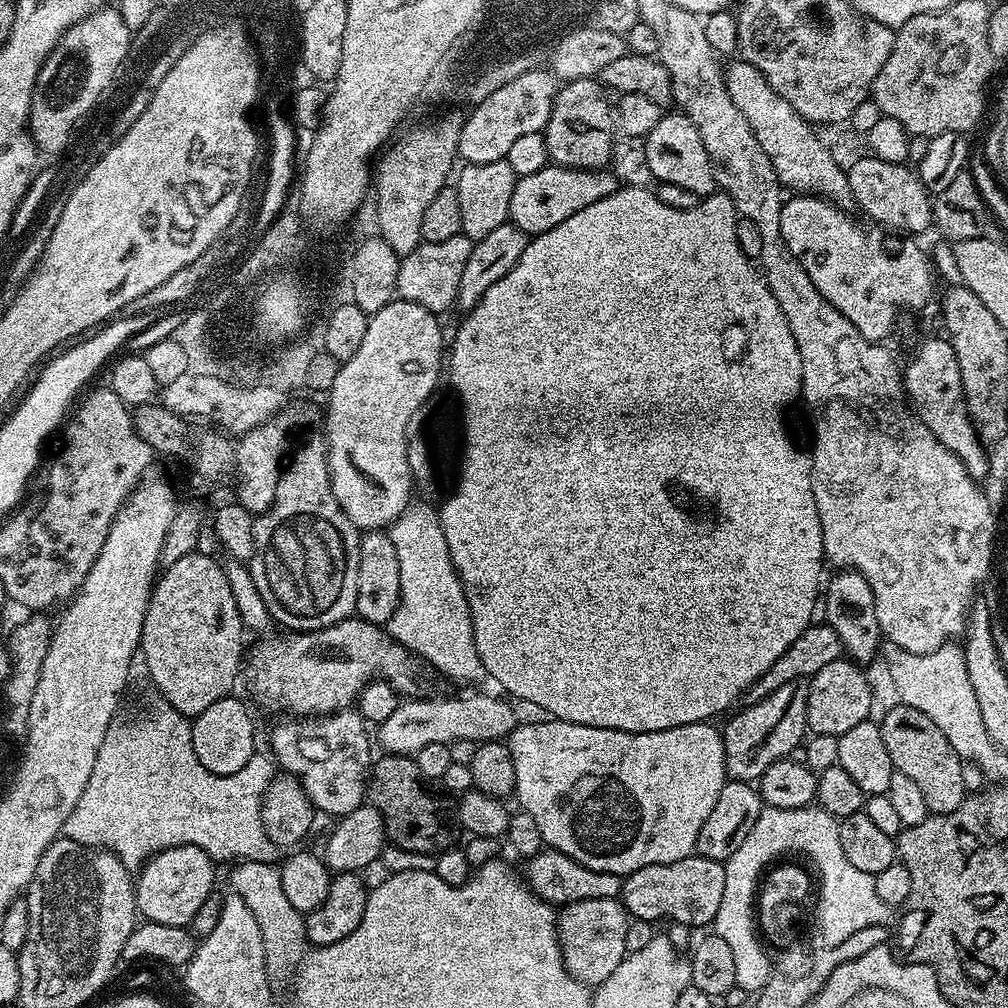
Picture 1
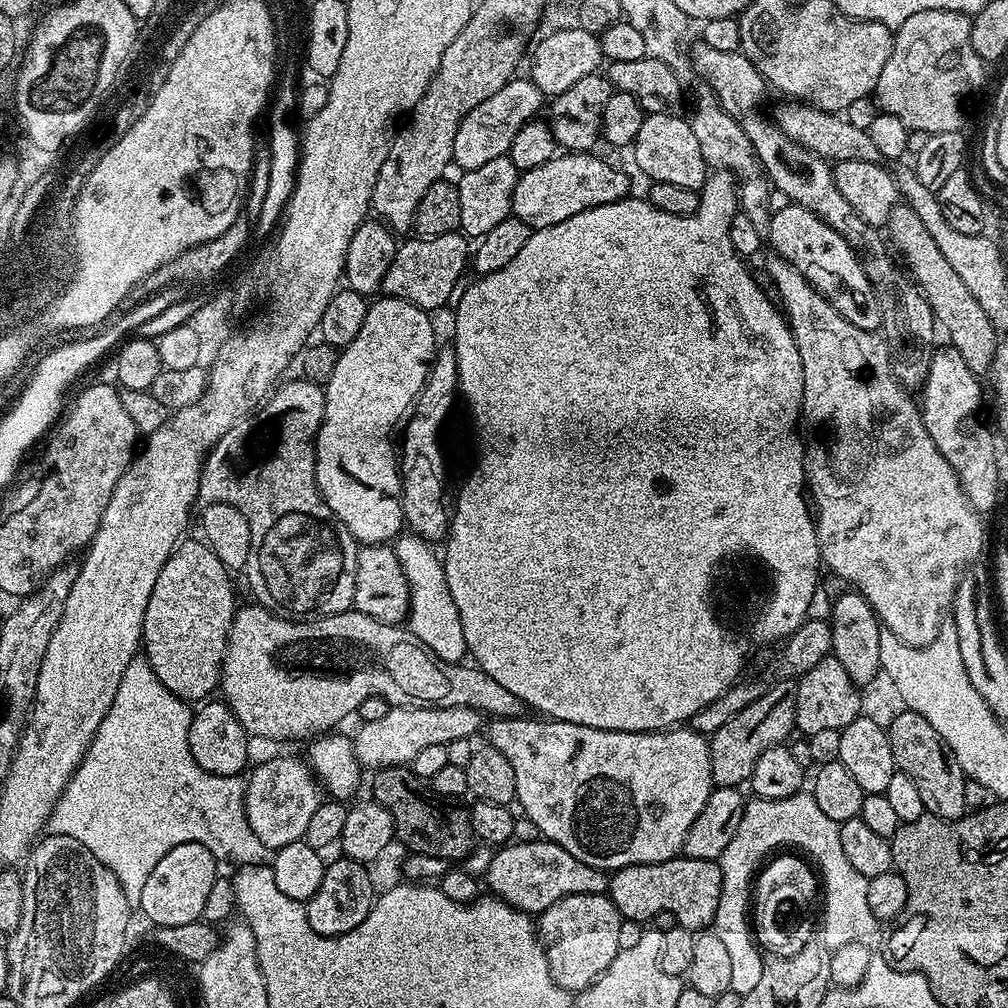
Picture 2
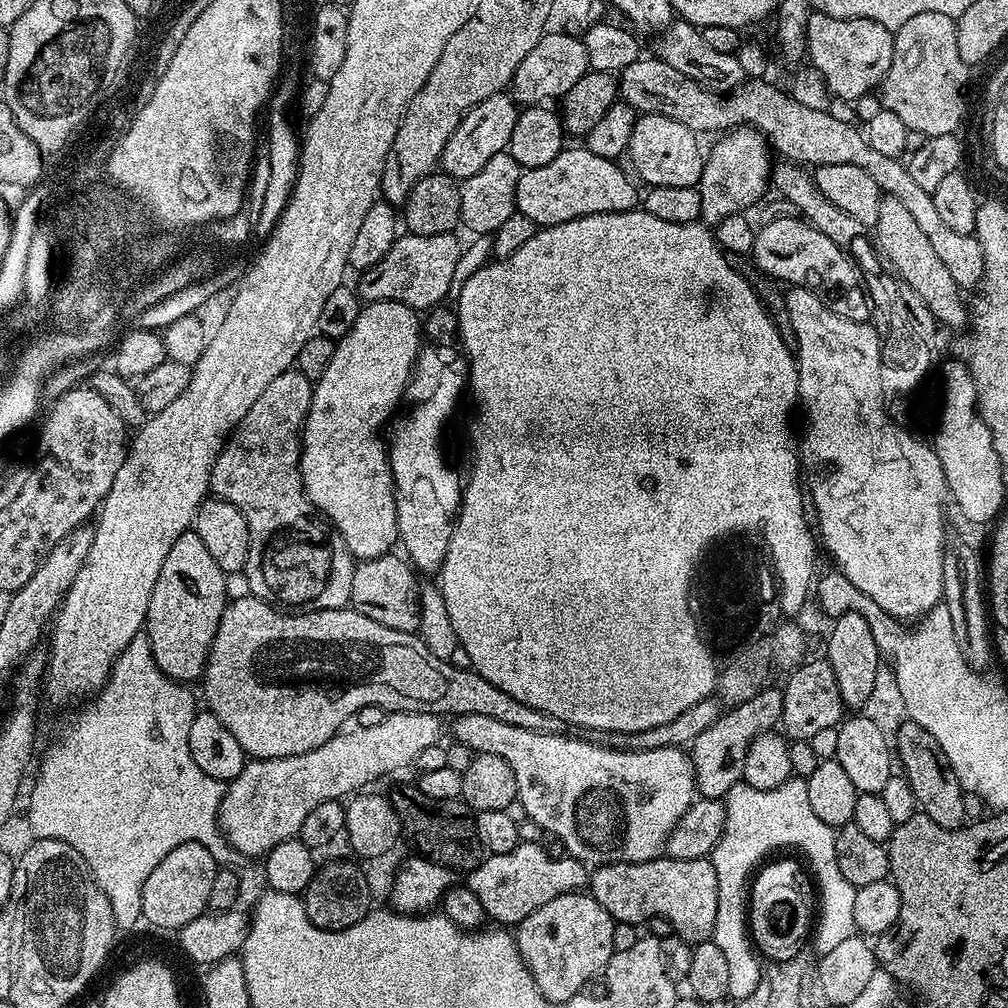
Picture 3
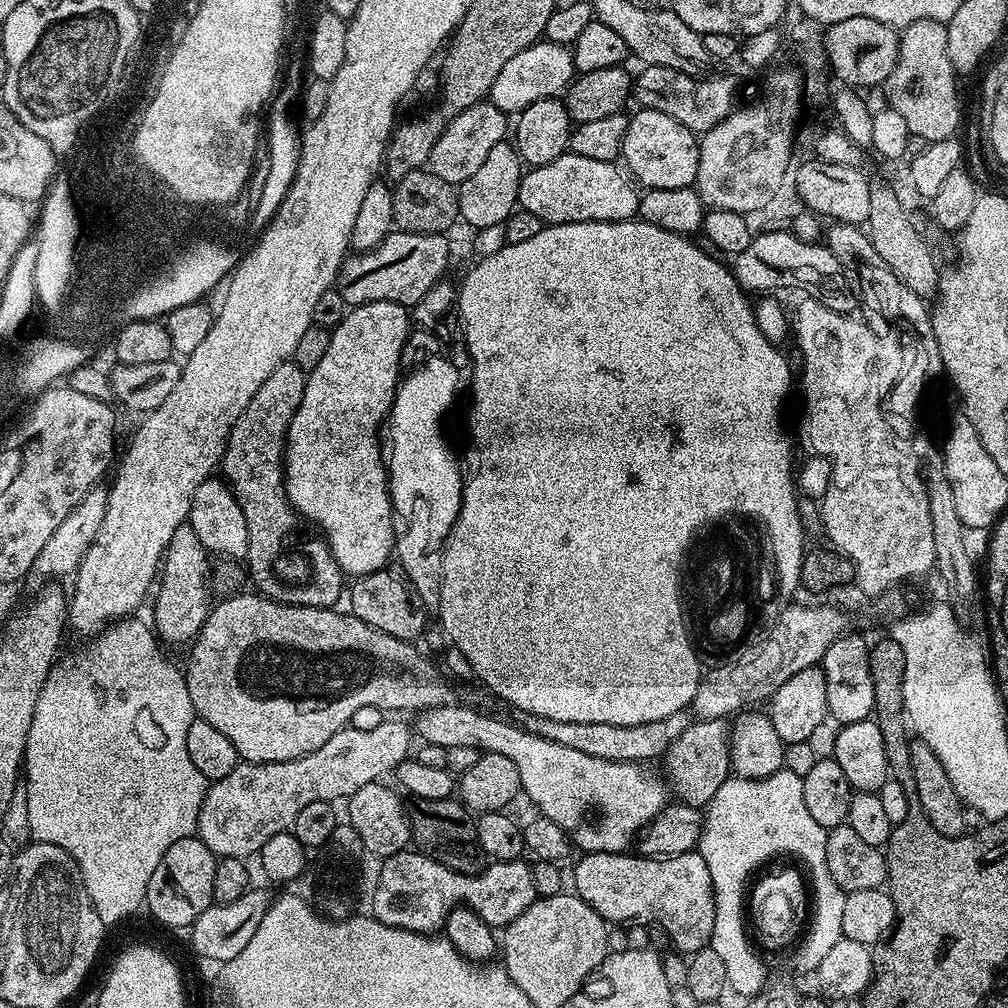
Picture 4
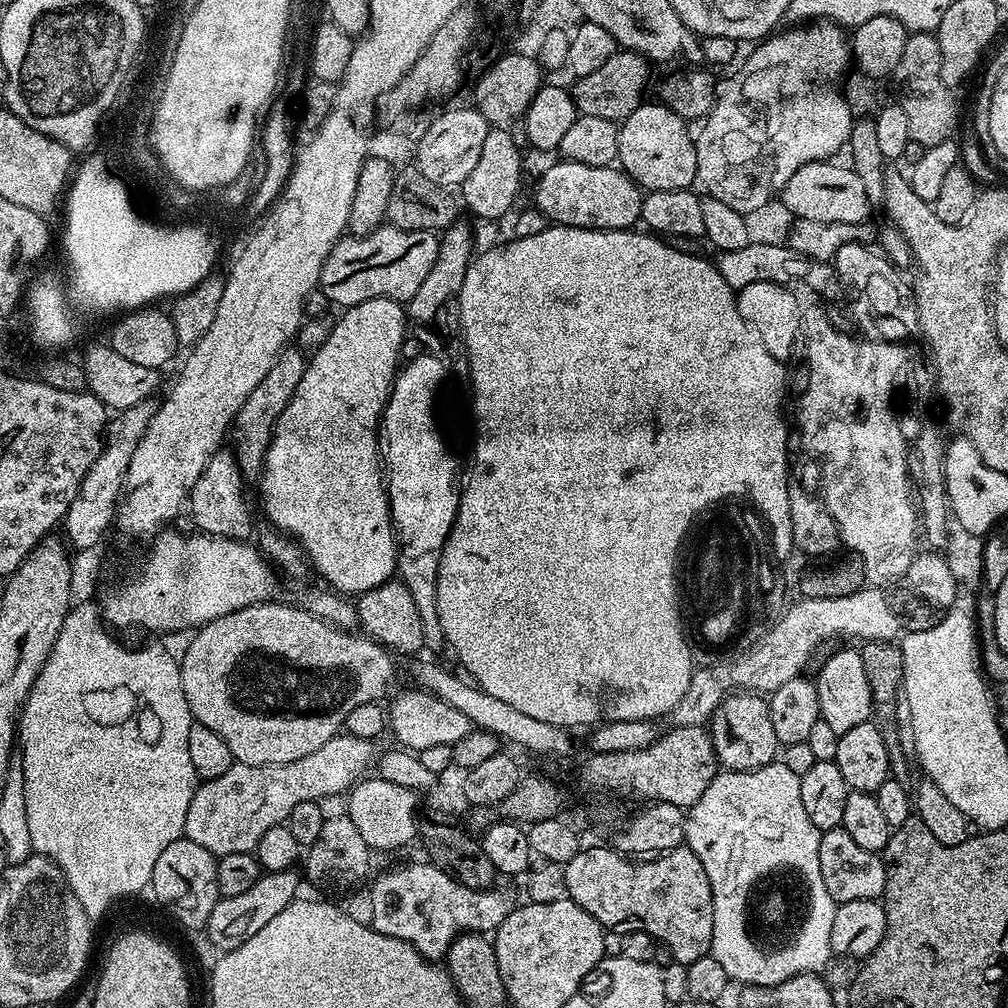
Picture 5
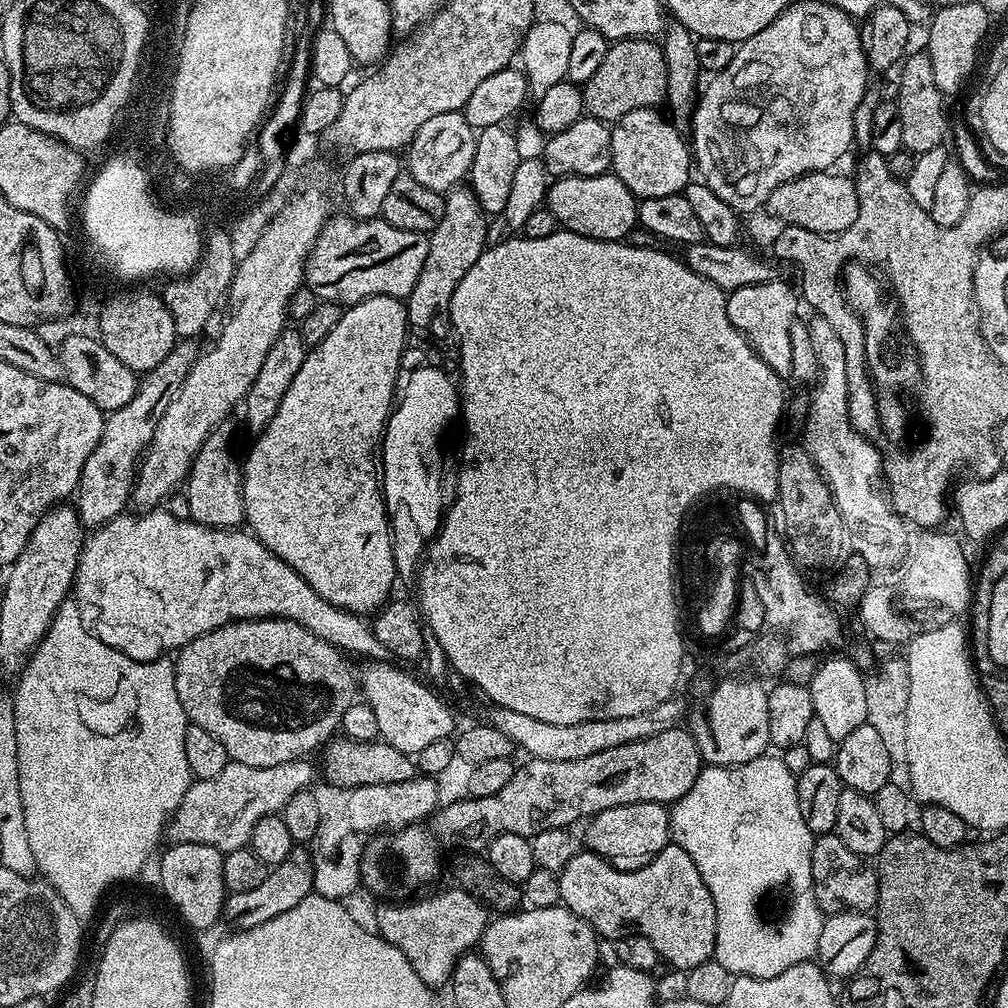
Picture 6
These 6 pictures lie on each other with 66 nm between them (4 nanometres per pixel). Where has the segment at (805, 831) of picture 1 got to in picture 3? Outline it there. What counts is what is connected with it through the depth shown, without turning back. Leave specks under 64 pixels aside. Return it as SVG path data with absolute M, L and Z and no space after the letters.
M793 778L782 782L782 786L774 786L774 790L754 790L754 786L741 782L723 797L722 803L726 814L724 833L710 857L714 874L718 874L718 918L714 943L722 954L726 954L726 966L730 970L728 996L740 1001L749 997L758 986L762 969L761 957L749 933L749 889L750 881L767 852L775 848L801 848L812 863L810 868L818 885L818 923L814 928L817 953L833 950L846 938L857 935L857 888L842 876L842 870L838 870L836 832L814 814L807 779Z

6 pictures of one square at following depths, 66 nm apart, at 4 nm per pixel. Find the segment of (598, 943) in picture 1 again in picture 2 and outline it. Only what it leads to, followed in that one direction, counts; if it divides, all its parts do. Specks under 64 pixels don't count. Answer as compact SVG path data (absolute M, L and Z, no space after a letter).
M570 894L554 902L554 906L550 906L545 912L539 913L540 945L544 947L554 982L570 994L579 994L591 986L608 969L610 962L614 962L614 958L620 952L622 947L620 924L622 925L621 914L606 894Z

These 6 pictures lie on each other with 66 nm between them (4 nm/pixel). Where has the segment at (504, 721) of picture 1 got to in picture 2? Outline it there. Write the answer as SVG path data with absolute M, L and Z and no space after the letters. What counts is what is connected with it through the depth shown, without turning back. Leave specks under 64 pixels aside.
M450 706L449 708L393 708L389 707L384 717L374 722L363 722L359 725L360 733L355 733L356 757L365 769L379 770L381 768L398 768L411 765L414 754L418 754L426 746L449 744L455 740L467 740L475 737L475 732L482 728L481 713L473 708Z

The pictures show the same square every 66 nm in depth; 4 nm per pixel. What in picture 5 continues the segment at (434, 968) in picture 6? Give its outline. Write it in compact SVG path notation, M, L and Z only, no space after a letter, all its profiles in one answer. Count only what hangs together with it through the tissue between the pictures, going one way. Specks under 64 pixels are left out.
M423 863L400 864L397 868L386 869L372 884L372 893L368 896L372 905L369 906L368 912L372 915L370 927L374 931L390 938L402 938L402 942L414 946L414 950L418 950L418 954L422 954L425 960L443 961L456 937L464 932L491 933L498 926L502 926L502 922L518 906L518 899L516 900L515 894L508 888L493 886L483 889L462 886L462 882L450 878L450 874L446 874L436 864Z

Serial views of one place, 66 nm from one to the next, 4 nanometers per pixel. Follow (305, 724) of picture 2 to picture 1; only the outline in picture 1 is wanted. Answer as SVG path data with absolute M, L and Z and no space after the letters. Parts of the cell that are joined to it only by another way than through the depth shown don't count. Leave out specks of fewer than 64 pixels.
M349 618L338 622L334 626L326 626L322 630L314 630L313 632L294 632L291 630L283 633L285 636L272 636L273 634L265 635L256 645L249 647L246 652L246 672L248 668L248 680L252 683L252 696L265 708L268 712L280 712L276 714L287 714L292 718L301 716L328 716L332 712L342 712L351 709L357 703L360 691L371 684L373 680L384 680L395 692L399 692L401 697L416 698L421 695L420 692L424 688L424 672L426 668L417 657L413 656L407 648L397 644L387 631L379 624L371 624L359 618Z

